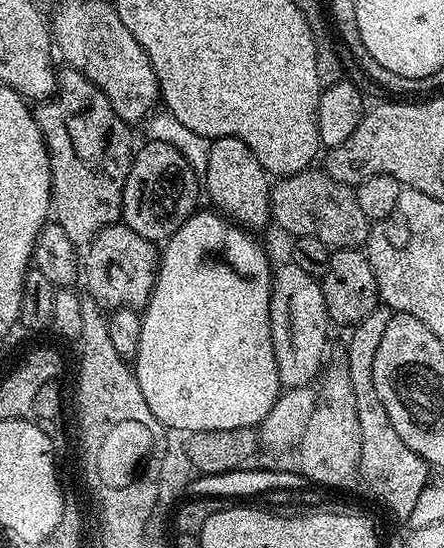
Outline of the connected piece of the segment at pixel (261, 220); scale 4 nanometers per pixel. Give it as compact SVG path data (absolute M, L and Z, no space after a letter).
M223 136L211 141L208 145L208 161L202 176L202 184L206 196L213 200L215 207L229 221L235 222L242 228L257 230L269 227L272 214L272 189L270 177L262 162L254 158L254 150L233 136Z

